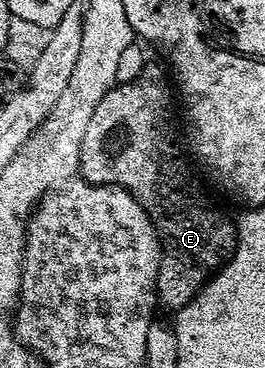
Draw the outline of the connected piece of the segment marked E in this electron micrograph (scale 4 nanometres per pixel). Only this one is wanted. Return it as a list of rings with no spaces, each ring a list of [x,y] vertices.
[[[147,65],[134,80],[110,88],[100,105],[96,105],[84,129],[78,165],[85,182],[124,188],[154,222],[154,227],[158,230],[158,241],[162,245],[162,260],[158,270],[158,302],[163,308],[171,307],[171,312],[177,313],[180,308],[188,306],[200,293],[207,279],[234,254],[238,245],[235,220],[230,220],[220,208],[213,207],[202,196],[201,189],[190,176],[190,167],[178,148],[177,137],[174,136],[174,107],[170,104],[170,87],[160,68]]]

